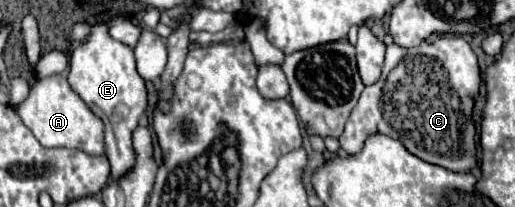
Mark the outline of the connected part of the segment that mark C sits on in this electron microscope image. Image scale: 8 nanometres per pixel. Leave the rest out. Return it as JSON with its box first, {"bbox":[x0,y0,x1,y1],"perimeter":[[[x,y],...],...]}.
{"bbox":[340,34,480,172],"perimeter":[[[444,34],[412,50],[390,44],[382,76],[376,84],[364,88],[340,136],[340,146],[346,154],[358,154],[366,138],[384,134],[400,140],[410,154],[424,162],[452,172],[468,172],[476,166],[476,124],[472,110],[478,90],[480,66],[464,38]]]}

